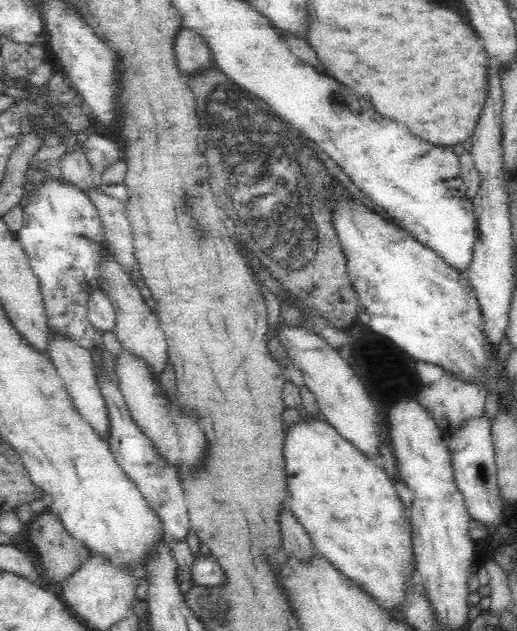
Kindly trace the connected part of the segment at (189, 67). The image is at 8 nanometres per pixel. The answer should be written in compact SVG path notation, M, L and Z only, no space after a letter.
M180 28L174 46L180 70L189 76L196 76L215 68L219 70L206 41L188 28Z

